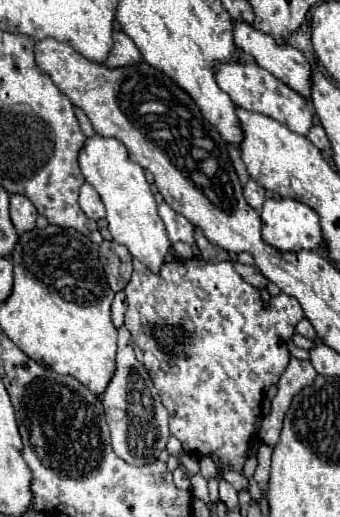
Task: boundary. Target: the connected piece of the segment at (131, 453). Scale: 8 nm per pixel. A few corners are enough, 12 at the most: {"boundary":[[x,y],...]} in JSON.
{"boundary":[[119,330],[103,410],[119,458],[145,466],[169,440],[167,410]]}

